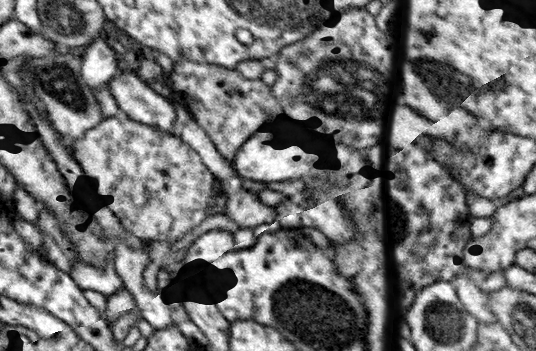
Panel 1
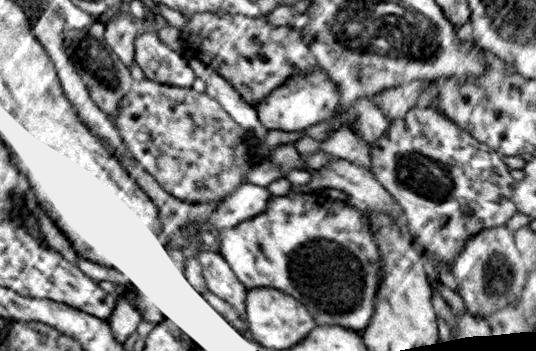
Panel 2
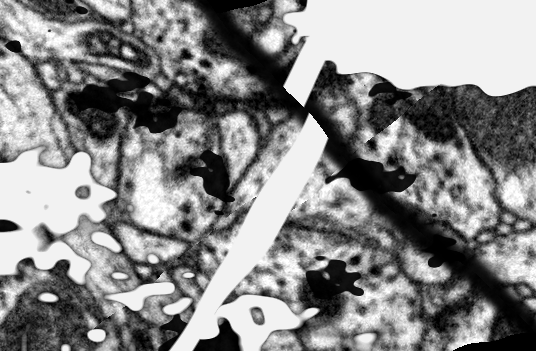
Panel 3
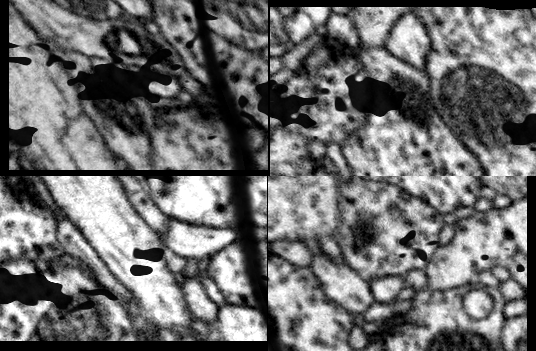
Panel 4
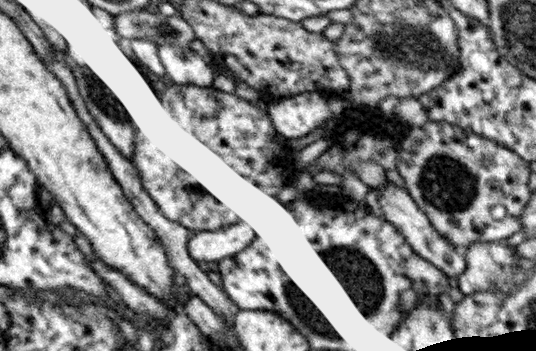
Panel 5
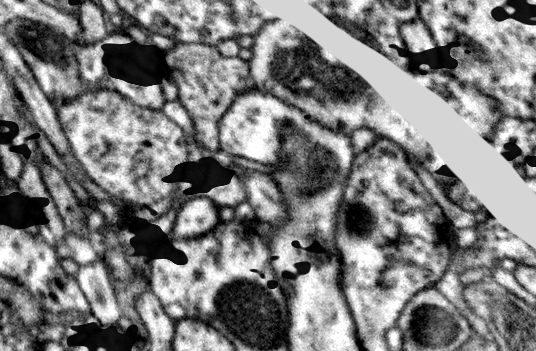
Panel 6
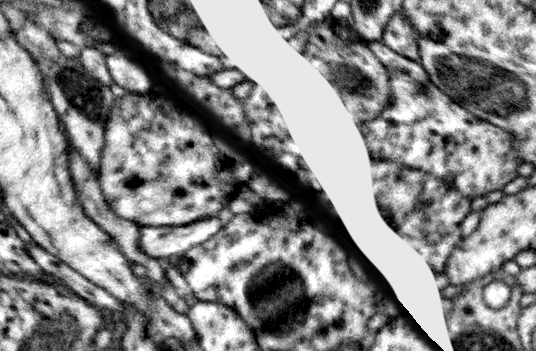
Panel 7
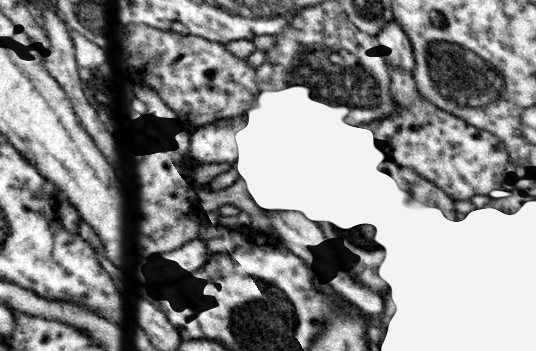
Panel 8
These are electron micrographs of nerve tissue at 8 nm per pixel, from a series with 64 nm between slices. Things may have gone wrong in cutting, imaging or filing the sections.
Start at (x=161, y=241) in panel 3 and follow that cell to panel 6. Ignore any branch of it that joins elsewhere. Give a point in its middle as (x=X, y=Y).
(x=200, y=216)

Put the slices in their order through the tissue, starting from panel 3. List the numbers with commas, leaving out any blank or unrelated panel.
3, 4, 7, 5, 8, 2, 1, 6

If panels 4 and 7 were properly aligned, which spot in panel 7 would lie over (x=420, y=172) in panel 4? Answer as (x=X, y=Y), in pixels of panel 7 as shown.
(x=441, y=147)

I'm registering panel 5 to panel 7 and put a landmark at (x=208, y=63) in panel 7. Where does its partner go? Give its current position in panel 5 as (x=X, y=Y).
(x=305, y=7)

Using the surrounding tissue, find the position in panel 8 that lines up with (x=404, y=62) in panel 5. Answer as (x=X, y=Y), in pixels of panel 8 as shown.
(x=329, y=94)

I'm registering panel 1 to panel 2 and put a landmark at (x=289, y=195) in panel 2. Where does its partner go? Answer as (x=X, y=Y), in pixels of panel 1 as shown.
(x=274, y=232)

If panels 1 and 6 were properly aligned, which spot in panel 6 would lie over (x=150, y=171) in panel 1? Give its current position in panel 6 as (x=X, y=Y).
(x=132, y=141)

